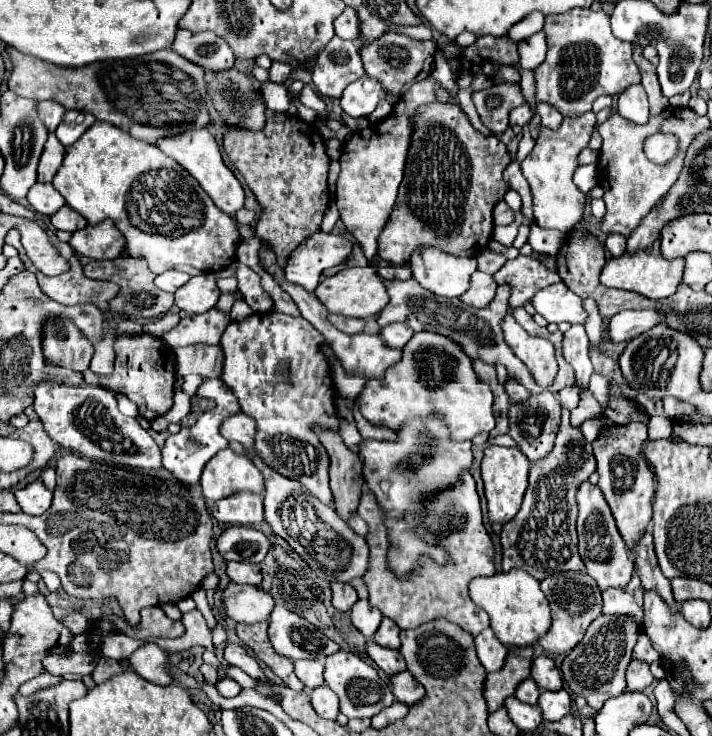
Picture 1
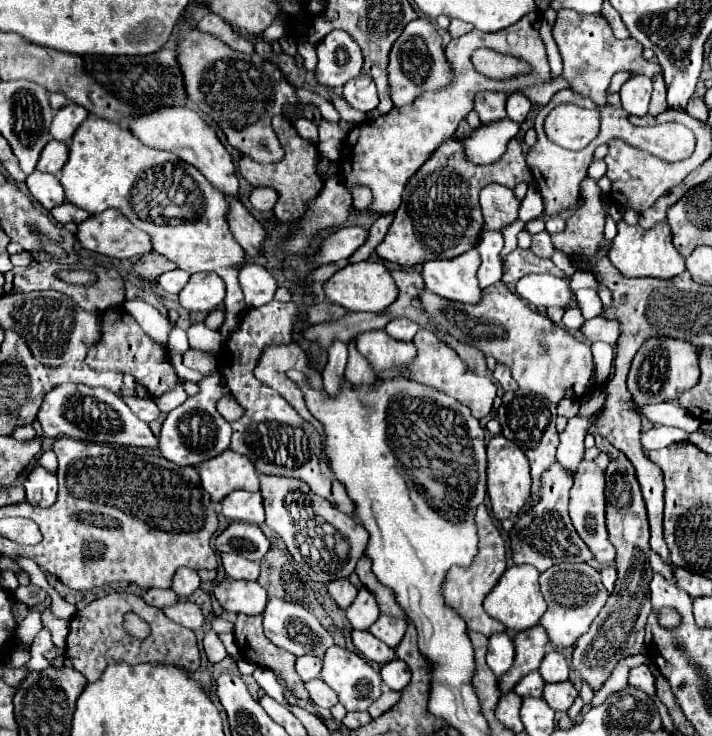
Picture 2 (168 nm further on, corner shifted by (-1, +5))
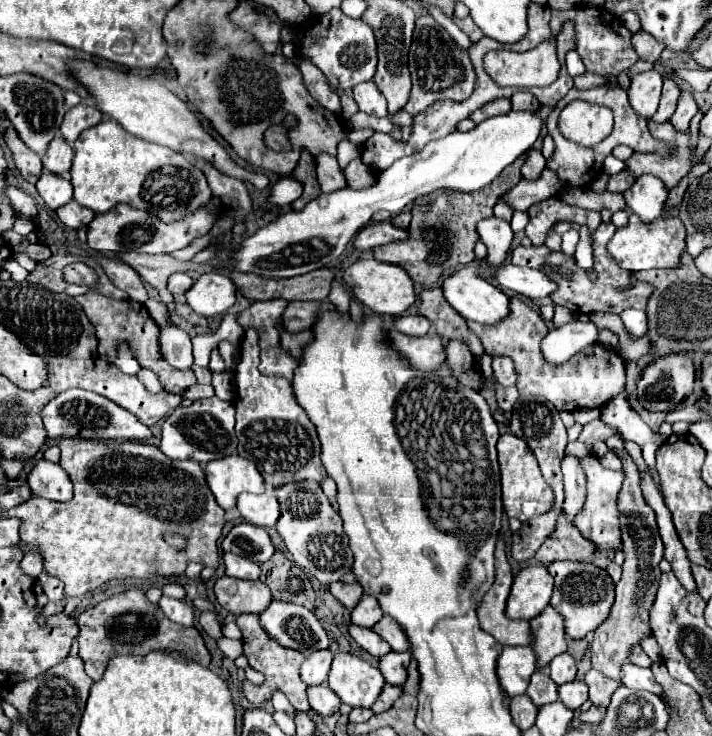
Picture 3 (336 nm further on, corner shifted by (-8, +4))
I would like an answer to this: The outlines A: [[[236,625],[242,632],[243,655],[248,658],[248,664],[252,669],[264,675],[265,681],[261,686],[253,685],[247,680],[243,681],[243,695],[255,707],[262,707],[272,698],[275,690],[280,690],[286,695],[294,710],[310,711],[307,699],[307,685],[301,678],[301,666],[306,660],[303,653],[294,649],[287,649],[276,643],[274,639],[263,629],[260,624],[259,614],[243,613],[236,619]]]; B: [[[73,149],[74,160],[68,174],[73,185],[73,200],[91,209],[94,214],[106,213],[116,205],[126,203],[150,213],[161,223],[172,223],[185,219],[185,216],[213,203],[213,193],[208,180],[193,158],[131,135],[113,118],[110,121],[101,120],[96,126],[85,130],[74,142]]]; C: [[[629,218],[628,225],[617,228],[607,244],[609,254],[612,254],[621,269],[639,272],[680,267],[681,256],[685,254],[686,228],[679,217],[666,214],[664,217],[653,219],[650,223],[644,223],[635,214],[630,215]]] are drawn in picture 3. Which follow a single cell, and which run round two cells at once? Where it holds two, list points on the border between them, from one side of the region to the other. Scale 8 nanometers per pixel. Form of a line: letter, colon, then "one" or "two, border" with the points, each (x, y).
A: one
B: one
C: one

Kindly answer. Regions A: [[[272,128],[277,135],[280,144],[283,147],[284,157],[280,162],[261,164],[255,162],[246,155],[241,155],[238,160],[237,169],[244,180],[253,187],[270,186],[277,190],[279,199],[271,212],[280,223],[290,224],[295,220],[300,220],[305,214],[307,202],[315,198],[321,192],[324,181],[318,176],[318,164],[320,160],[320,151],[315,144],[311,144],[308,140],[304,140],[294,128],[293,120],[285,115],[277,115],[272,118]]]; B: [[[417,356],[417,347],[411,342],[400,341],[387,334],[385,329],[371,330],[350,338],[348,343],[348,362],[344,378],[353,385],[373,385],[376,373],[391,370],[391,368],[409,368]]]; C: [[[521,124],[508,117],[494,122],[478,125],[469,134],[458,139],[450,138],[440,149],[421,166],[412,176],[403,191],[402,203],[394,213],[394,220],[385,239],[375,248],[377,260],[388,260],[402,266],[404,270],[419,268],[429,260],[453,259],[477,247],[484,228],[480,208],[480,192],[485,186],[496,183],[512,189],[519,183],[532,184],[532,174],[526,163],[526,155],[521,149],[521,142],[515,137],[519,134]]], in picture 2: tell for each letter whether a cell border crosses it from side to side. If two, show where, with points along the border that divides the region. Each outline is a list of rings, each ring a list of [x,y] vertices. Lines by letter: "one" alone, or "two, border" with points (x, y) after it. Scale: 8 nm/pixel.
A: one
B: two, border (356, 337), (356, 349), (375, 373)
C: two, border (460, 139), (461, 154), (475, 165), (494, 164), (504, 154), (507, 144), (515, 139)

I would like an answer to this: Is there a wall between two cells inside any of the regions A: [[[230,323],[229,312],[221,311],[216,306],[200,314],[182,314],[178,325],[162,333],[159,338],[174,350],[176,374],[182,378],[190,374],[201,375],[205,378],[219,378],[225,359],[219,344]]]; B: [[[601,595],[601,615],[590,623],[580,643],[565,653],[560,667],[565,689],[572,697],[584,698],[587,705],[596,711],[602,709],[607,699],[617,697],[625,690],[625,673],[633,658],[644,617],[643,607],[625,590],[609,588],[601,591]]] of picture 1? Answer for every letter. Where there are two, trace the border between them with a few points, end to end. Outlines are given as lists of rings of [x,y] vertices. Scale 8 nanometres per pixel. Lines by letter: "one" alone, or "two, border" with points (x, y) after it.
A: two, border (218, 345), (197, 343), (180, 345), (173, 348)
B: two, border (601, 615), (625, 615), (641, 625)

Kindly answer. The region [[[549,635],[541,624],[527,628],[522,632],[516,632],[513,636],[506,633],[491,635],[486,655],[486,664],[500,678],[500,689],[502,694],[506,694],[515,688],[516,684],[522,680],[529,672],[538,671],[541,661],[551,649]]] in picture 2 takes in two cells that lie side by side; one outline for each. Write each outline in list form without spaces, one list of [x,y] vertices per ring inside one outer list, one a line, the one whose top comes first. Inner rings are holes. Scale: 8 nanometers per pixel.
[[[541,624],[514,633],[512,642],[514,642],[516,654],[513,667],[500,679],[502,694],[513,690],[529,672],[538,671],[541,661],[552,647],[549,635]]]
[[[507,632],[491,635],[486,664],[489,665],[493,674],[501,679],[513,667],[515,654],[515,646],[511,635]]]

